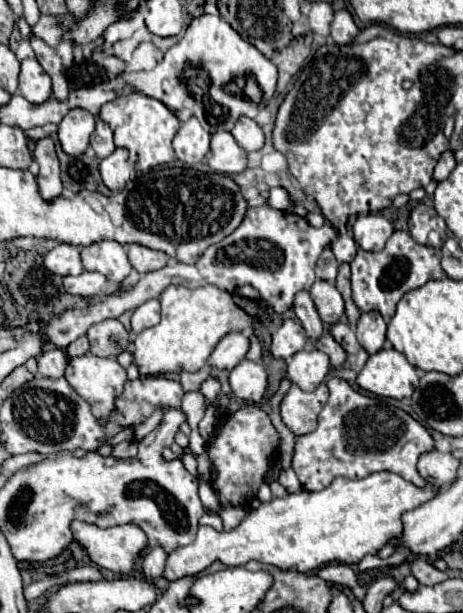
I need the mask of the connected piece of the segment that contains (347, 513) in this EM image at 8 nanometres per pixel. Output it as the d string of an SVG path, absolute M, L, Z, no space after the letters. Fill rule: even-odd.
M374 472L362 480L340 476L320 492L304 490L262 504L258 510L246 514L238 528L230 532L200 526L192 544L168 556L164 578L174 580L182 574L198 574L214 560L222 560L226 566L244 566L248 560L258 560L282 570L298 568L302 572L314 572L330 562L358 564L364 556L378 554L390 540L402 538L402 514L434 496L434 488L418 488L392 472Z

